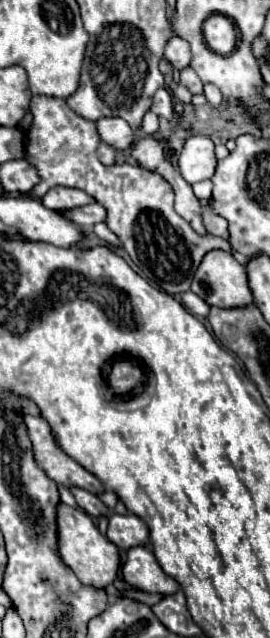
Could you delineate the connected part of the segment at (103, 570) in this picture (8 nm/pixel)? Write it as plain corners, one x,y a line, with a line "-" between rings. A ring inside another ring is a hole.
59,503
57,523
59,523
59,553
63,561
75,571
77,579
95,589
105,589
107,585
111,585
117,579
121,567
119,549
99,533
93,519
79,507
67,507

